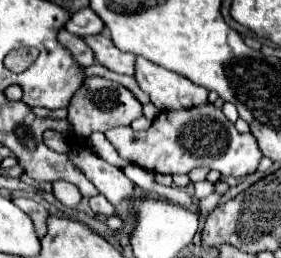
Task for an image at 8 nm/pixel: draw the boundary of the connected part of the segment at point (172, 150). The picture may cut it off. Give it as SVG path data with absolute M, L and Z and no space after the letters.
M213 104L187 108L187 110L169 110L161 112L153 126L145 132L135 132L133 128L111 128L107 140L115 146L121 158L139 164L149 172L159 174L187 174L197 166L219 170L223 176L241 178L253 174L263 158L259 144L251 132L239 134L235 124L229 122L221 108Z

